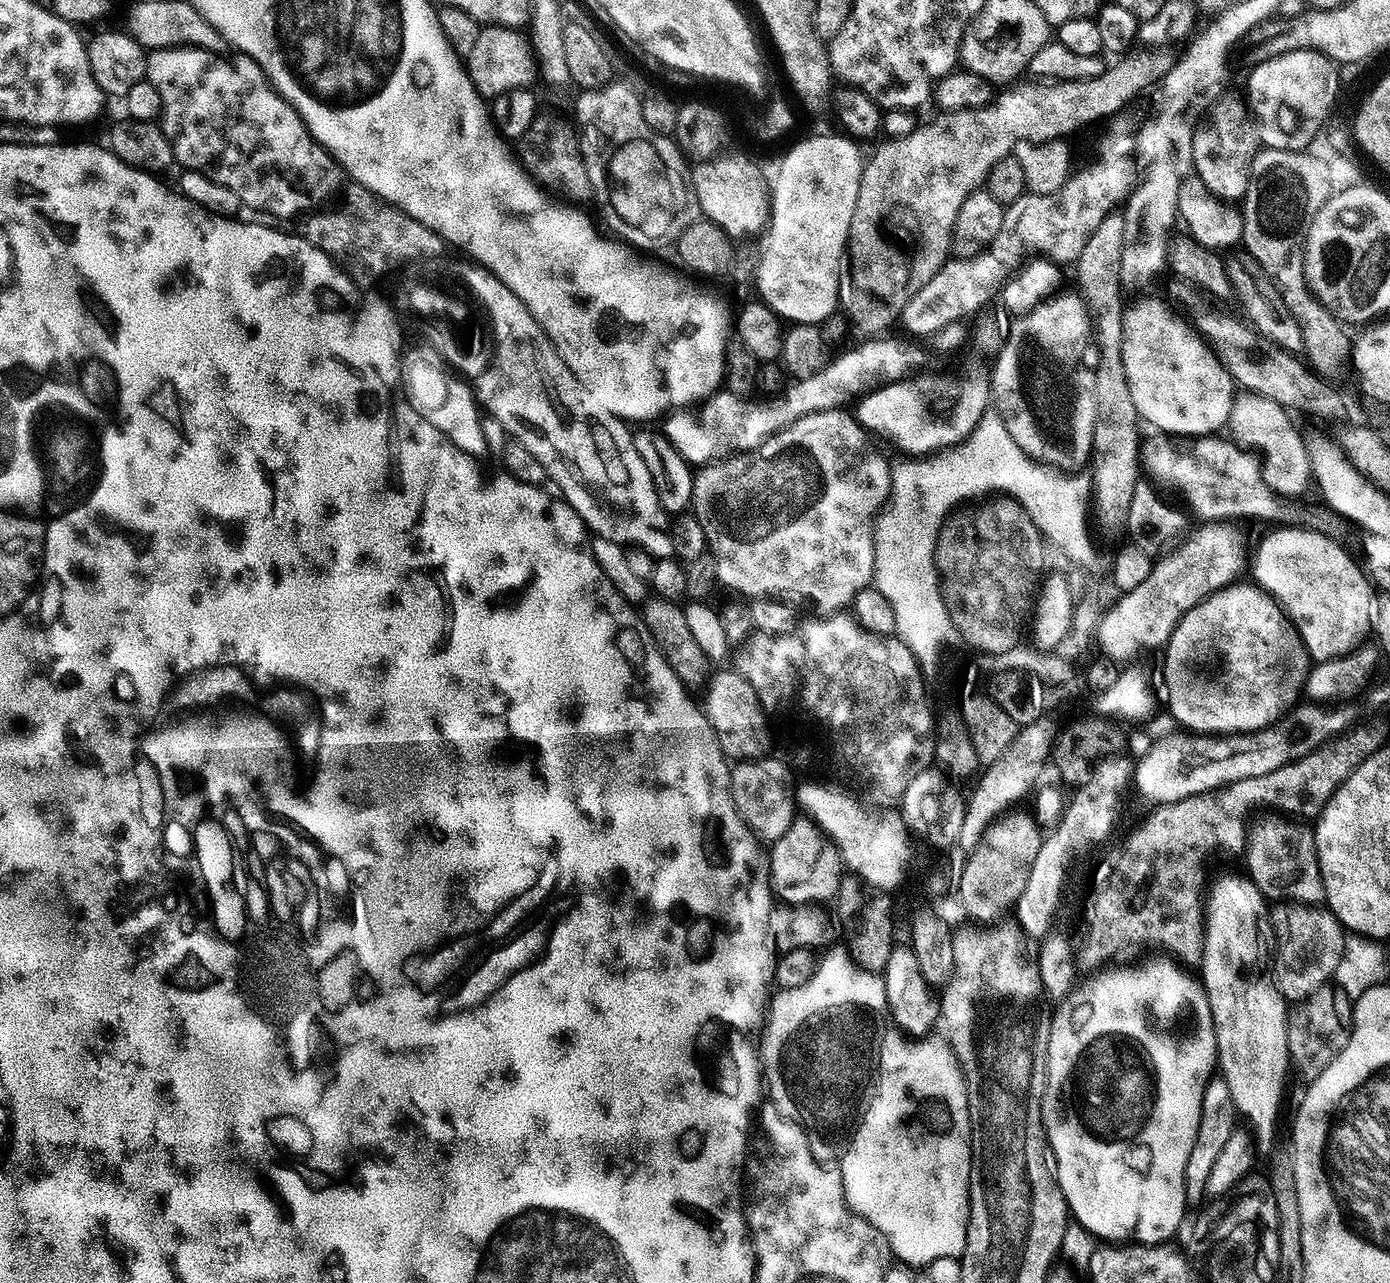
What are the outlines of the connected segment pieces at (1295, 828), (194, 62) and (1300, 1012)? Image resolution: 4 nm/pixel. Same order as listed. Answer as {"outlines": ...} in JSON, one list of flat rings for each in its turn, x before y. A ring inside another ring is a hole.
{"outlines":[[[1268,814,1265,820,1251,825,1246,841,1246,857,1251,879,1260,882,1268,879,1276,880,1284,872,1284,863,1292,856,1292,869,1288,872,1289,901,1297,904,1320,906,1325,903,1324,883,1320,877,1320,863,1316,857,1316,833,1307,823,1297,822,1283,815]],[[153,48,147,53,146,79,154,86,154,90,158,90,158,94,162,94,160,120,162,121,166,138,172,143,172,154,175,163,177,165,181,164,179,167,189,172,206,174,206,178,210,178,214,182,218,182,222,186,234,190,234,194,238,194,241,205,262,208,281,221,288,220,291,216,298,215,297,217,299,217,301,213,311,213,313,210,327,205,329,203,327,200,332,195,335,197,342,188,342,183,340,184,342,169,336,161,335,156,328,149,318,144,316,139,308,133,308,127,304,125,304,120,296,113,296,109,269,84,267,76,257,66,255,60,240,54,235,57,237,59,235,64,234,61,227,60,228,58,224,54,208,52,205,48]],[[1329,982,1291,1009,1288,1018,1288,1058,1291,1067,1295,1071,1297,1068,1305,1076,1305,1081,1311,1082,1318,1074,1322,1074,1322,1070,1326,1070,1326,1066,1330,1066,1332,1059,1346,1046,1348,1033,1352,1030,1353,1007,1353,1001,1349,1000,1347,994,1335,983]]]}

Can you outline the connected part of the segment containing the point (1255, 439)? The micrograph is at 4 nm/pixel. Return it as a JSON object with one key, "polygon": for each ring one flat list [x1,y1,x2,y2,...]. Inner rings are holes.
{"polygon":[[1244,390,1233,399,1232,413,1227,422,1227,427,1232,428,1231,439,1241,448,1251,450,1258,454,1261,466,1261,478,1265,480,1269,490,1276,493,1278,497,1300,498,1308,488,1308,483,1313,483,1312,457,1308,451,1305,437,1300,437,1300,432,1292,422,1289,409,1268,397,1259,396,1251,390]]}

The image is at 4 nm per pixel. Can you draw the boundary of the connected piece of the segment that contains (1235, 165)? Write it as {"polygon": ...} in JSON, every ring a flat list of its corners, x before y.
{"polygon":[[1224,94,1211,105,1212,113,1204,125,1197,127,1192,134,1190,159,1200,181,1217,200,1239,201,1248,188,1248,169,1252,157,1258,151,1258,137,1254,131,1253,121,1245,105,1236,96]]}

